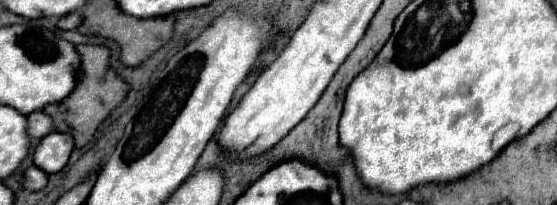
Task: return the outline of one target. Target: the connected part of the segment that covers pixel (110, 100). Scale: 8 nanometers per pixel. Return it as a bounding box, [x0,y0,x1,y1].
[43,44,127,148]

